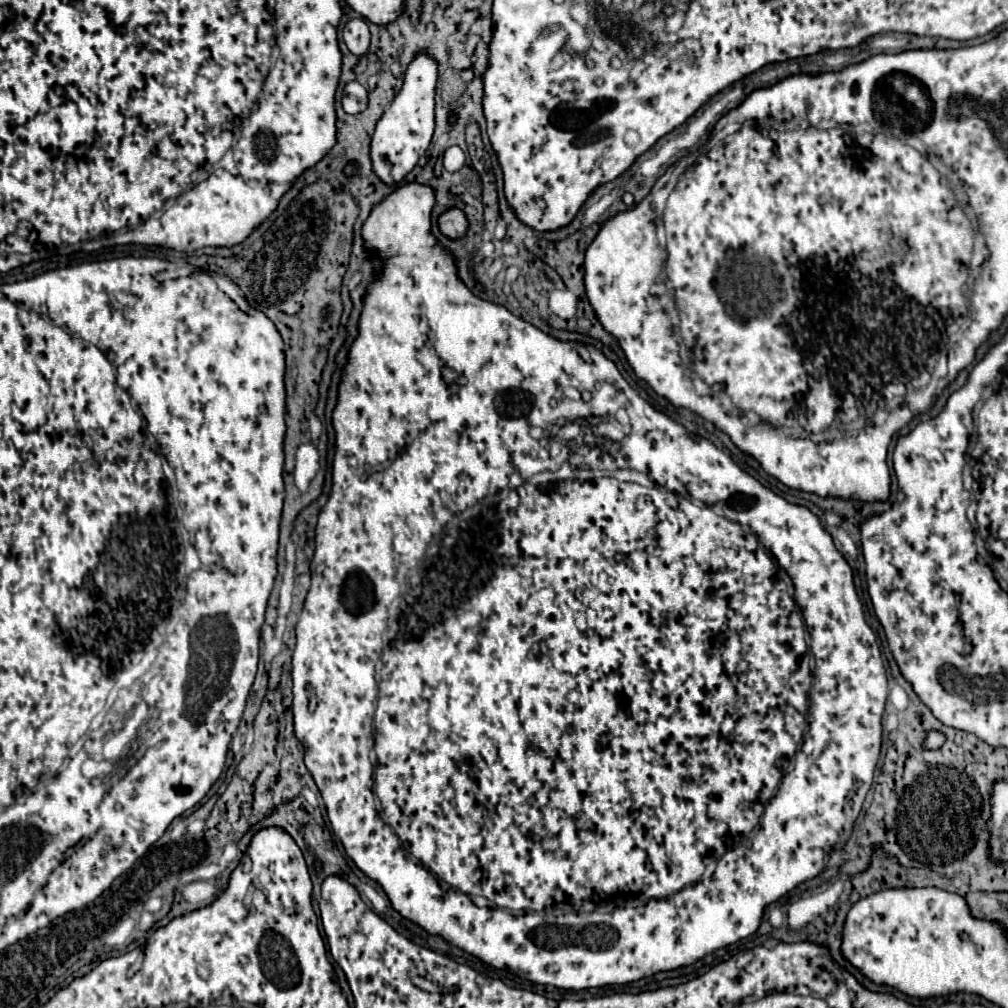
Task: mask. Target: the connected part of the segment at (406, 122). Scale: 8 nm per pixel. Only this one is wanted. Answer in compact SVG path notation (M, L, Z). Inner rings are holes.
M421 52L409 64L401 92L395 96L383 118L377 122L373 142L371 142L371 160L373 172L387 184L399 184L425 154L433 128L435 128L435 84L437 84L437 62Z

